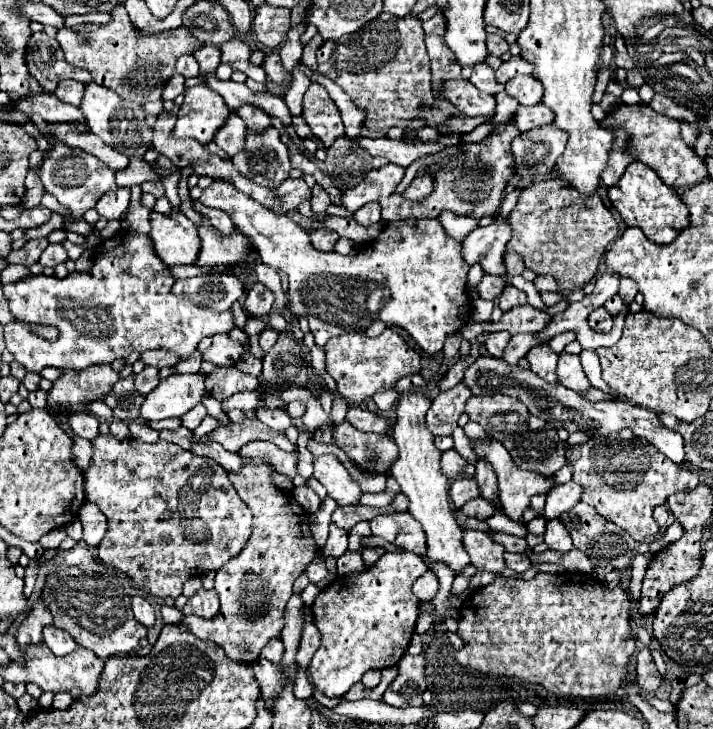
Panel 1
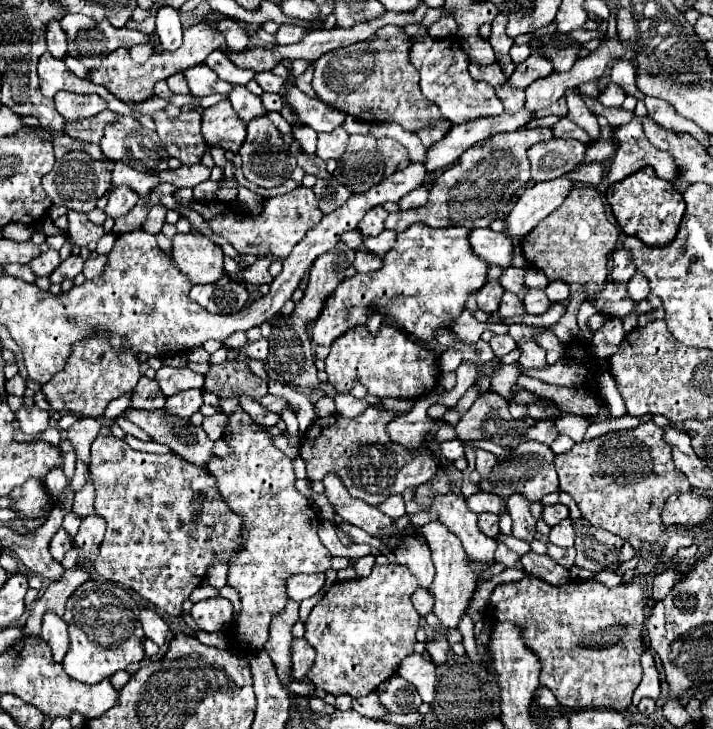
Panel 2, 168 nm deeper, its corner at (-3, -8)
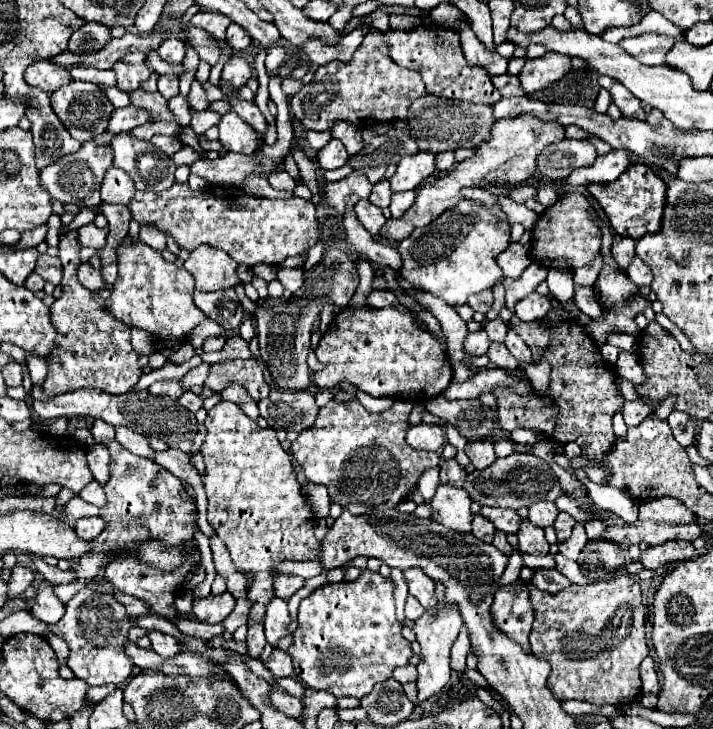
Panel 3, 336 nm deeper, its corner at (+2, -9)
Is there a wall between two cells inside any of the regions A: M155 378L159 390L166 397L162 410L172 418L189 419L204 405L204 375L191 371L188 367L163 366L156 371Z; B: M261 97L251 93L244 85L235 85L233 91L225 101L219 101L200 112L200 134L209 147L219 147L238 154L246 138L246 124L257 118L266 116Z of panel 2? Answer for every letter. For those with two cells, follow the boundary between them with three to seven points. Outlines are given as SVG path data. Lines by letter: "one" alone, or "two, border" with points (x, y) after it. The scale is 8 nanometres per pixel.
A: two, border (201, 388), (186, 388), (166, 398)
B: two, border (228, 97), (235, 114), (245, 124)

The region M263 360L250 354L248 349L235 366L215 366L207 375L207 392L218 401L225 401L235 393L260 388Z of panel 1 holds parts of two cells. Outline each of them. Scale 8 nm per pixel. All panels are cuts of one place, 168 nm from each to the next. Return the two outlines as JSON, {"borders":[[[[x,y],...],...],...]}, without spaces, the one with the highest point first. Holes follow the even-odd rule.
{"borders":[[[[248,349],[240,356],[236,362],[235,367],[240,369],[246,375],[253,375],[253,377],[261,377],[263,370],[263,360],[250,354]]],[[[215,366],[207,375],[207,392],[218,401],[225,401],[235,393],[260,388],[260,378],[246,375],[235,366]]]]}

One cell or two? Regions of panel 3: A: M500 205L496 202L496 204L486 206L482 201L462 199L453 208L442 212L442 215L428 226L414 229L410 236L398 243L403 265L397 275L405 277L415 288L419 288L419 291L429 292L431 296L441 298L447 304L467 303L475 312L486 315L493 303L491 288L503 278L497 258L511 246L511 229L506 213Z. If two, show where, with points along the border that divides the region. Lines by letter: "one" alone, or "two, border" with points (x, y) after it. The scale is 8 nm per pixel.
A: two, border (490, 289), (487, 288), (472, 293), (465, 300), (466, 302)

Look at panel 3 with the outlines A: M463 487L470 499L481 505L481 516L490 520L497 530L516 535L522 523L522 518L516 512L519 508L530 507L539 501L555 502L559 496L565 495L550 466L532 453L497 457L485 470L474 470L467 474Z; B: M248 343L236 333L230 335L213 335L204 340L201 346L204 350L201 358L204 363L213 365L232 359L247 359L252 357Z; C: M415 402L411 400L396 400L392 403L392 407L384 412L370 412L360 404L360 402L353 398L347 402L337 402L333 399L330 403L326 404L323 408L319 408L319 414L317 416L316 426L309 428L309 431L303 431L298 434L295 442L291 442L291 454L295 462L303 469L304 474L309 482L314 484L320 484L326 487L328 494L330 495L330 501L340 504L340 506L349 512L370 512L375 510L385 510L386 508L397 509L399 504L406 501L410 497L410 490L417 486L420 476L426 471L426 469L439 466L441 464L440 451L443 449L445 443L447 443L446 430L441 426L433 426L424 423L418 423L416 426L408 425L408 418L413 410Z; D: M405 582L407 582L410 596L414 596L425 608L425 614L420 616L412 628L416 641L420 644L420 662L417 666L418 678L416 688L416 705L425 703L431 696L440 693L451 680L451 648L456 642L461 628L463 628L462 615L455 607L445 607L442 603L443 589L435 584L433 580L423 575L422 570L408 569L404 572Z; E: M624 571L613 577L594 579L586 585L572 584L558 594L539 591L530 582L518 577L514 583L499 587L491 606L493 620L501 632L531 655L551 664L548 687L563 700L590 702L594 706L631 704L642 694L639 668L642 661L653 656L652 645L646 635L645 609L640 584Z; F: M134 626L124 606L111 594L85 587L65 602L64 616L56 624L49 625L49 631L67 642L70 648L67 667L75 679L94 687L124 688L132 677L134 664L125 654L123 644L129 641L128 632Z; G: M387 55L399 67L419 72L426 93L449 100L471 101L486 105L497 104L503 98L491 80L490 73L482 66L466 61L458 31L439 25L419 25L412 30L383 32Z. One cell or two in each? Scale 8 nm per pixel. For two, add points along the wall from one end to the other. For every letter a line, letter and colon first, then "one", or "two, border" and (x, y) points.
A: two, border (481, 506), (507, 507), (515, 511)
B: two, border (228, 335), (221, 348), (215, 351), (203, 352)
C: two, border (410, 425), (405, 433), (405, 439), (413, 447), (439, 453)
D: two, border (437, 585), (434, 588), (434, 593), (439, 602), (438, 612), (432, 617), (425, 613)
E: two, border (531, 585), (530, 603), (534, 611), (528, 634), (531, 652)
F: one
G: one

